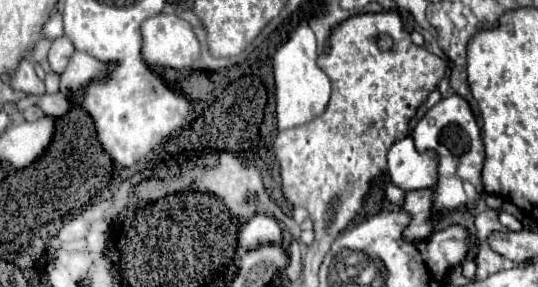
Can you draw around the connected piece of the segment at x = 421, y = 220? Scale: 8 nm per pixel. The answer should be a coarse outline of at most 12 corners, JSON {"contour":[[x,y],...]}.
{"contour":[[407,191],[401,209],[411,221],[407,241],[427,239],[433,229],[431,191]]}

